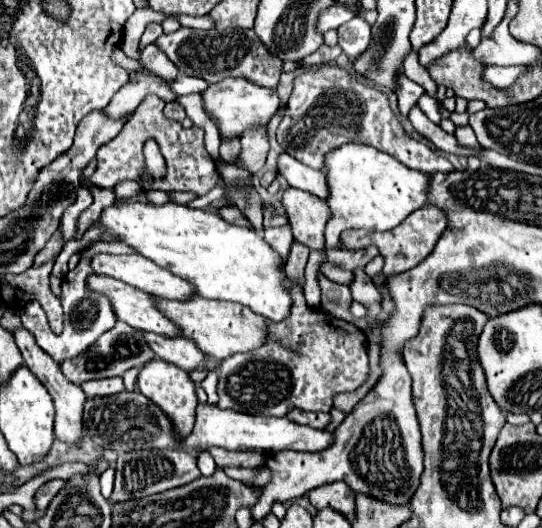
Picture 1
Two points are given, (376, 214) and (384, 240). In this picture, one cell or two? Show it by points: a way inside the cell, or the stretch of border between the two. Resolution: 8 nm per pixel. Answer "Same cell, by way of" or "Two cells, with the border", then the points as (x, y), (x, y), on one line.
Two cells, with the border (340, 247), (339, 238), (344, 231), (389, 231), (399, 226), (401, 220), (406, 219), (410, 213), (427, 206)

